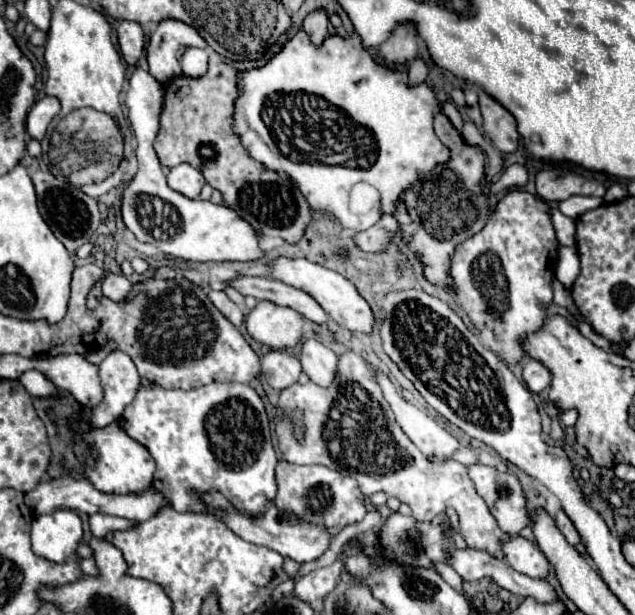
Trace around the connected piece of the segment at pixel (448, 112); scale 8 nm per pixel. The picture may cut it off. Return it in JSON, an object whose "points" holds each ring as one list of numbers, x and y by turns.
{"points":[[447,102,445,106,443,106,443,114,453,122,453,126,457,126,457,130,461,130,461,126,463,126,463,120,461,120,461,114,457,112,457,108,451,104,451,102]]}

